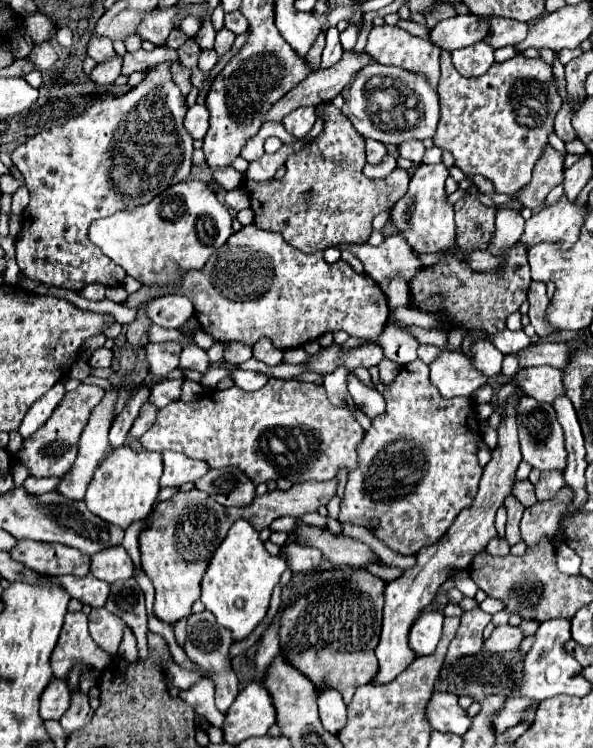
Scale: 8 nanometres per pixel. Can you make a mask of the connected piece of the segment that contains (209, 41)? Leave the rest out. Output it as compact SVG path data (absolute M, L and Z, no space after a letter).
M208 17L206 23L204 23L204 27L202 27L202 29L198 31L198 35L196 35L198 45L200 45L202 49L212 49L212 45L214 45L214 37L216 37L216 31L214 31L212 21L210 21L210 17Z

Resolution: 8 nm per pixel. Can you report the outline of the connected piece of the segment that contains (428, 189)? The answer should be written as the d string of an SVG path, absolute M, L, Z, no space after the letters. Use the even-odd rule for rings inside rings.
M418 165L410 177L410 187L406 195L388 211L390 221L398 233L404 235L406 243L416 255L440 253L456 247L456 225L454 225L454 207L446 201L444 181L448 177L448 167L438 165Z

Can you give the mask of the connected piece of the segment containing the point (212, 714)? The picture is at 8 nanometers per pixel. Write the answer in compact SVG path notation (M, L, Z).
M202 677L196 681L188 691L180 691L180 697L196 709L196 713L204 715L214 727L224 725L224 715L214 705L214 681L208 677Z

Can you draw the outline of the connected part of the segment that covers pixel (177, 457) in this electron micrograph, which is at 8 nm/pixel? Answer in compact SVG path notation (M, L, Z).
M162 451L162 461L164 473L160 479L160 487L180 487L182 483L200 479L200 475L210 469L206 463L188 459L184 453L176 451Z

